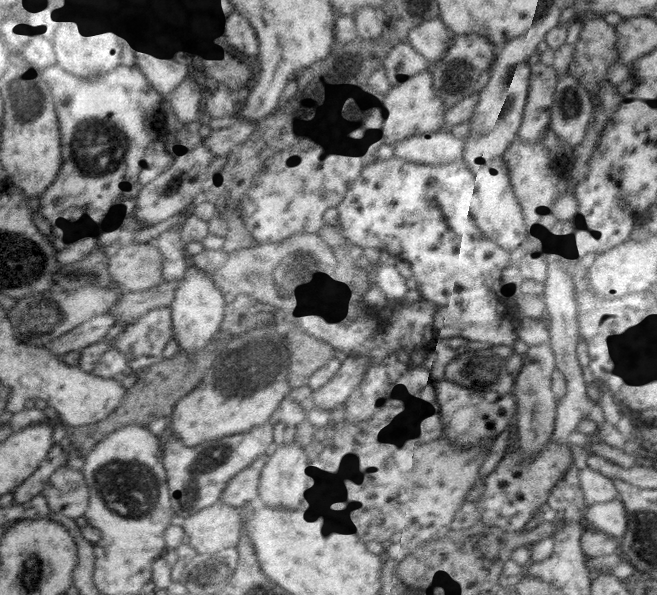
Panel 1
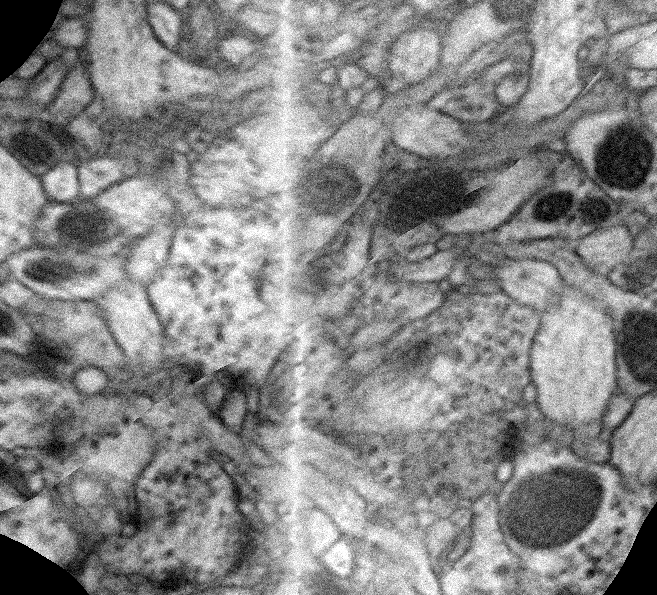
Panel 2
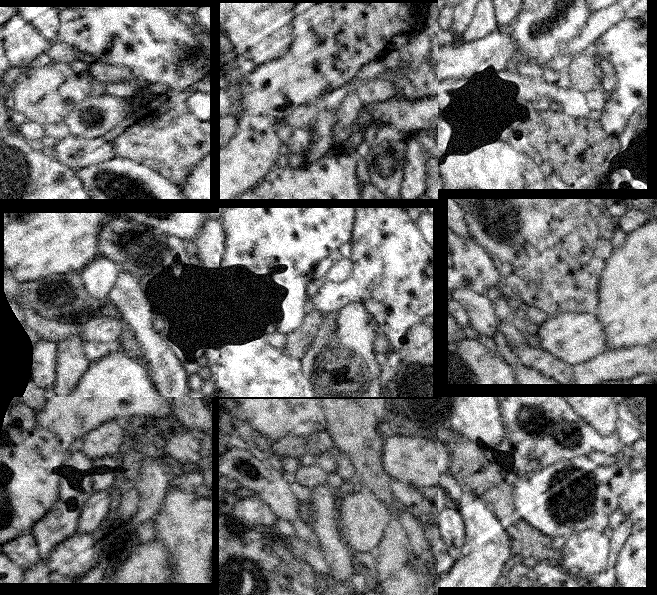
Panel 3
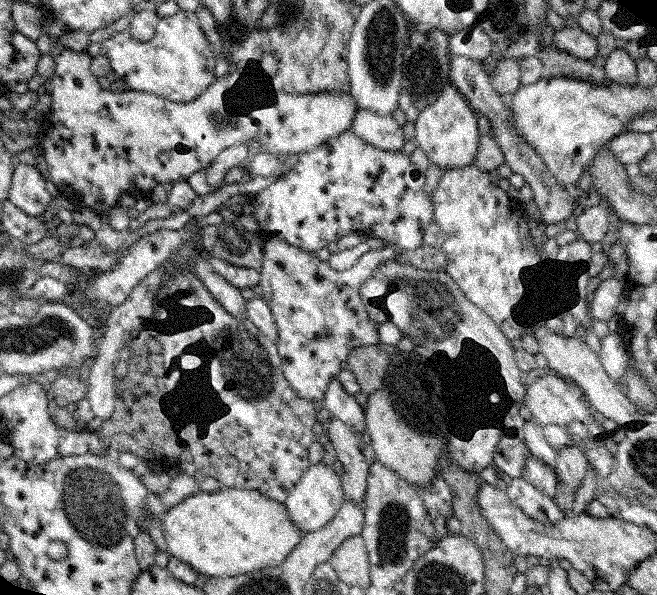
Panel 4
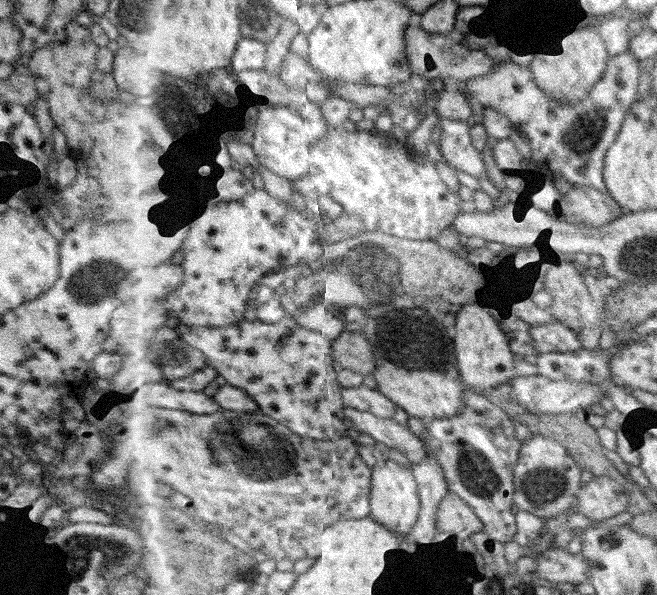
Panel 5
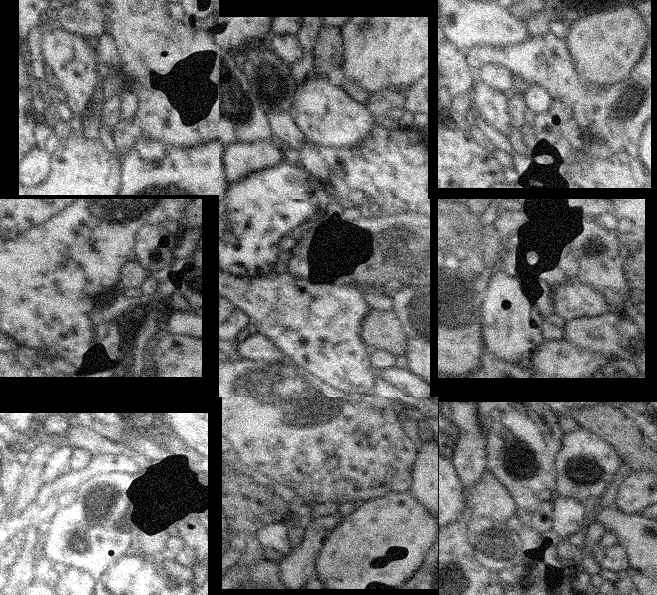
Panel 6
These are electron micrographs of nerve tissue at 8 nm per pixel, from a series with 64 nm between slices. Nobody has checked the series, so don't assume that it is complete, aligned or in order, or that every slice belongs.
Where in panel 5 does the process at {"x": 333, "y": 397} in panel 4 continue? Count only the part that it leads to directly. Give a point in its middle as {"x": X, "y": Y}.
{"x": 362, "y": 398}

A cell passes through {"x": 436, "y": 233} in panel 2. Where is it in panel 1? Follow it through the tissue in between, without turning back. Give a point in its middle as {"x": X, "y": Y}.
{"x": 306, "y": 355}

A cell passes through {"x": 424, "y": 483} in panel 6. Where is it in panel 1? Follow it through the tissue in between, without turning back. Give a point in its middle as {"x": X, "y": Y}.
{"x": 282, "y": 482}

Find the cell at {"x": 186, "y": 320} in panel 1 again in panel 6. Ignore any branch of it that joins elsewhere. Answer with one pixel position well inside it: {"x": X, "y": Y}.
{"x": 511, "y": 327}

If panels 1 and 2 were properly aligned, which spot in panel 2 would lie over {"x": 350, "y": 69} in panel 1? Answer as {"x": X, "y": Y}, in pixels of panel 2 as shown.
{"x": 132, "y": 136}

